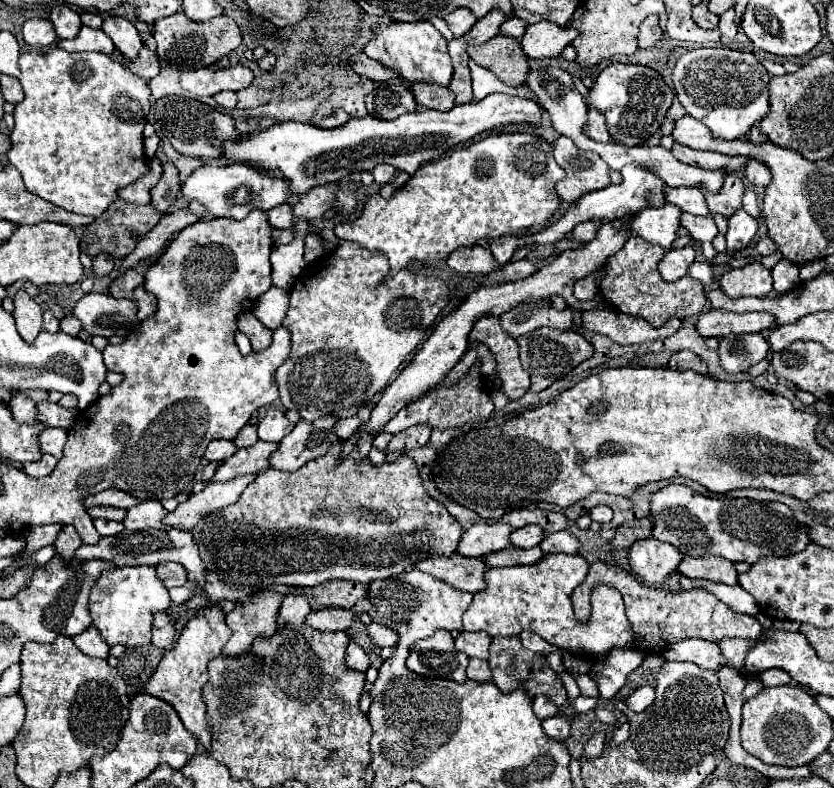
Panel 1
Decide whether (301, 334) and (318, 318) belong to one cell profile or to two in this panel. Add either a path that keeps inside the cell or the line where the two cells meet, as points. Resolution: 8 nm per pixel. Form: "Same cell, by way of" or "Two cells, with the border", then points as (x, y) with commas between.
Same cell, by way of (314, 333)

